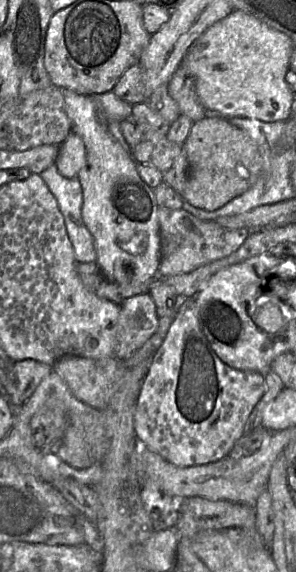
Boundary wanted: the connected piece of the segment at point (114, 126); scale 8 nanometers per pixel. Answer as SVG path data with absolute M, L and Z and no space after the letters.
M114 91L95 96L105 114L110 134L126 150L131 149L121 132L121 121L132 117L132 105L117 97Z

